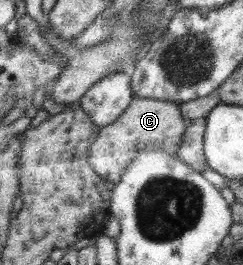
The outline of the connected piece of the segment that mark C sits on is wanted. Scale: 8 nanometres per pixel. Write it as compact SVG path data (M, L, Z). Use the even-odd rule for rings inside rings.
M134 97L130 106L116 121L101 127L96 139L88 149L88 163L92 169L106 182L118 183L124 170L141 151L149 149L150 145L164 147L168 135L172 137L170 145L174 151L182 145L182 136L187 128L185 117L180 112L180 107L174 102L166 102L156 98Z

